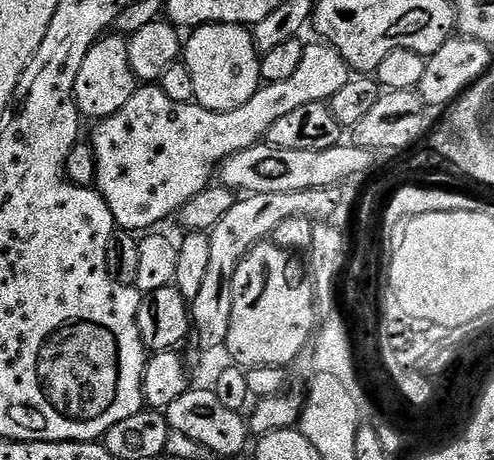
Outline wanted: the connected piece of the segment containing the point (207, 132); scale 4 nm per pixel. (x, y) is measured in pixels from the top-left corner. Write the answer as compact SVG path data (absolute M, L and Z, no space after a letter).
M322 41L308 42L303 48L301 65L285 81L276 83L263 83L241 109L232 111L210 111L200 103L182 103L165 97L165 93L157 85L140 86L133 93L133 97L113 113L113 117L105 117L94 124L95 127L89 136L89 142L95 160L97 173L95 174L95 187L99 196L109 205L115 218L116 228L132 233L143 233L148 229L155 229L162 219L174 216L189 200L197 197L216 178L217 168L235 153L264 142L265 136L270 133L273 125L281 117L310 102L327 103L343 88L345 81L352 77L352 70L347 66L337 49L330 47Z

